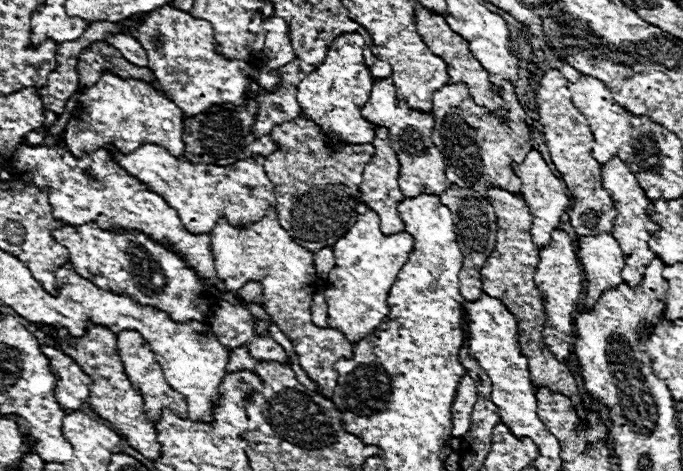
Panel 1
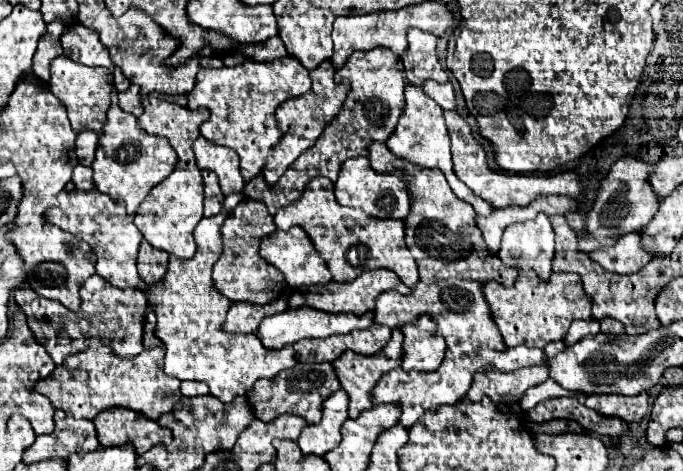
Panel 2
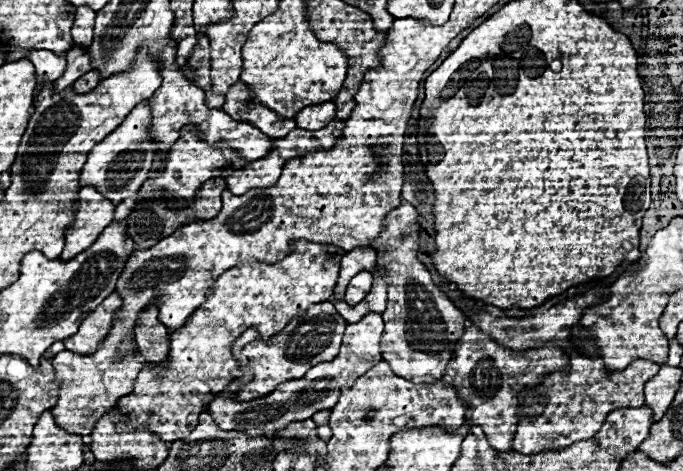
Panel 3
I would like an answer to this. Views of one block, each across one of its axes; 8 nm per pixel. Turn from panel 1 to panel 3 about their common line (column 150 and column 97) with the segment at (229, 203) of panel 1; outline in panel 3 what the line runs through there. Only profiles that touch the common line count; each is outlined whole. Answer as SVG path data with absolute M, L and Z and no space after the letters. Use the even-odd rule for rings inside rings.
M140 102L128 116L126 120L112 132L108 134L102 142L98 142L90 154L88 160L80 172L80 188L84 186L96 186L100 194L104 194L108 200L118 206L126 198L134 198L140 190L140 186L146 182L146 174L152 168L154 162L154 152L150 150L150 136L148 136L148 122L152 120L148 102Z

